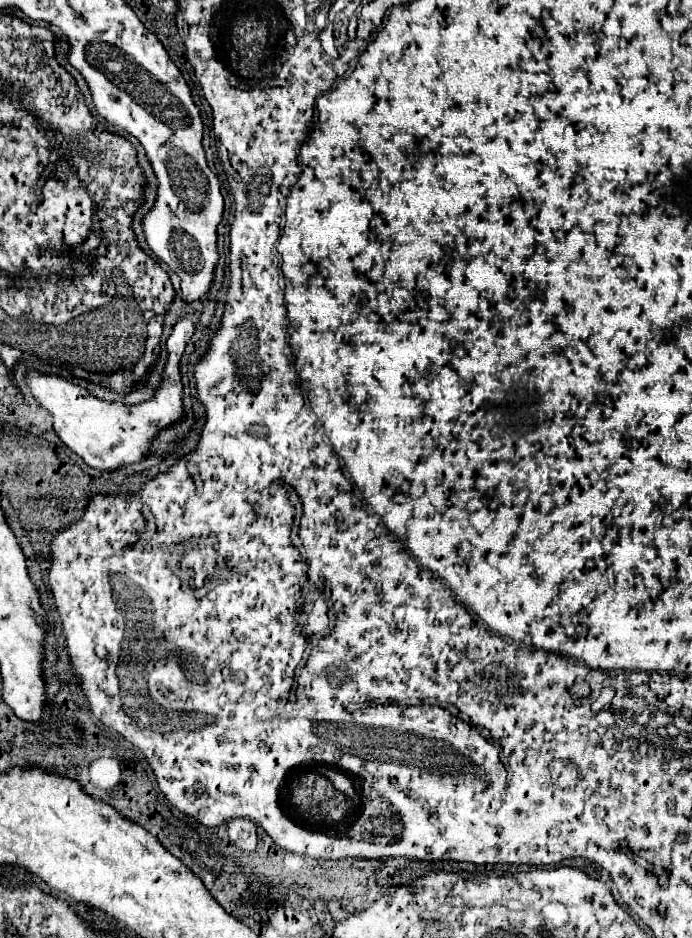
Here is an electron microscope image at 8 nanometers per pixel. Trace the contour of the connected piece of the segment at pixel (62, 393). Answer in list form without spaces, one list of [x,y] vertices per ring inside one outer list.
[[[186,318],[178,320],[174,326],[172,326],[172,334],[168,336],[166,340],[166,348],[168,348],[168,360],[166,360],[166,366],[164,366],[164,374],[162,374],[162,380],[160,380],[160,386],[154,390],[152,398],[146,400],[146,402],[140,402],[140,404],[134,404],[134,406],[126,406],[126,404],[120,404],[120,402],[106,402],[106,400],[100,400],[96,398],[94,394],[90,394],[86,388],[70,382],[68,378],[60,376],[60,374],[52,374],[52,372],[40,372],[36,368],[30,368],[26,370],[24,374],[24,382],[26,386],[32,390],[32,396],[36,398],[36,402],[50,412],[52,420],[54,420],[54,432],[60,436],[60,440],[72,450],[76,452],[78,456],[84,458],[84,462],[92,468],[98,468],[98,470],[116,470],[120,468],[122,464],[134,464],[134,462],[140,462],[144,458],[144,454],[148,452],[150,448],[150,442],[152,438],[158,434],[160,428],[172,424],[172,422],[178,422],[182,418],[182,382],[180,382],[180,358],[182,358],[182,352],[184,352],[184,346],[186,342],[190,340],[190,336],[194,334],[194,324]]]

